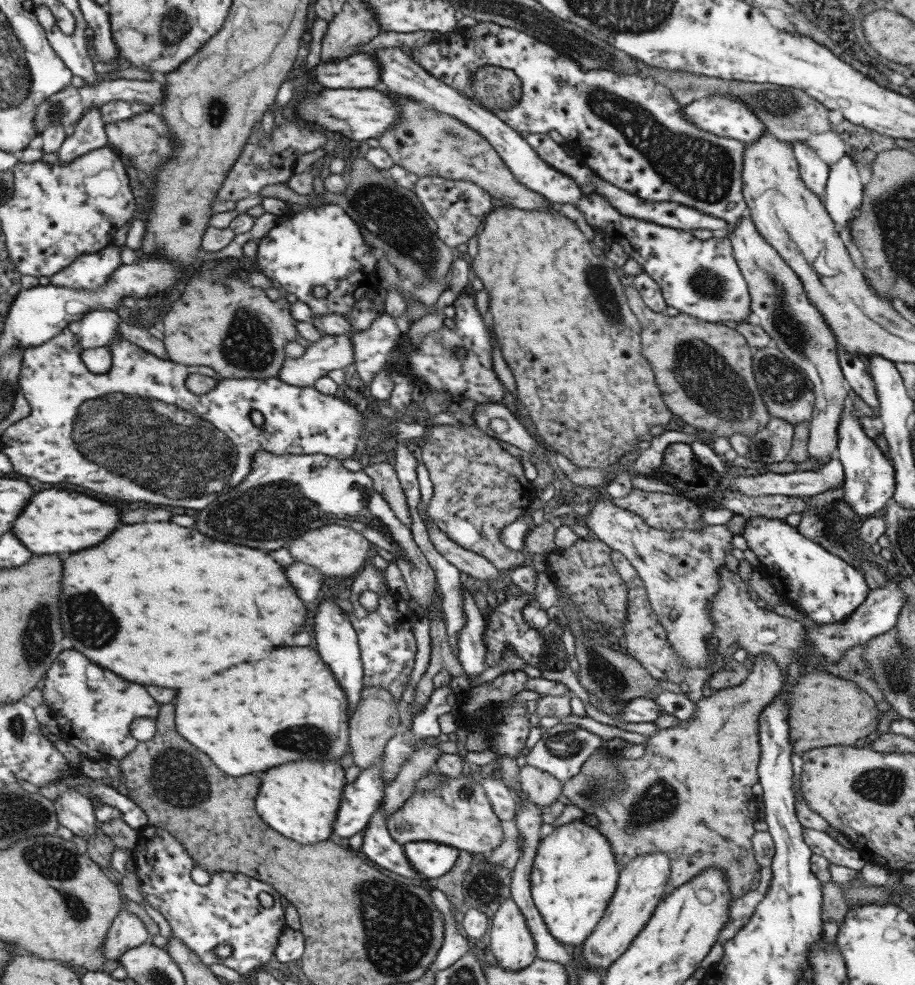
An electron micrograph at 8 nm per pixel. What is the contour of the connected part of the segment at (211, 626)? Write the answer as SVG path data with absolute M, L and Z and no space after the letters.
M142 522L142 524L124 524L124 526L120 526L120 528L116 528L104 542L100 542L98 546L92 546L92 548L86 548L86 550L82 550L82 552L76 552L76 554L72 554L70 558L66 558L64 562L62 562L62 596L98 596L98 598L60 598L60 618L62 618L62 630L64 630L64 638L68 638L70 640L70 648L74 648L76 652L80 652L80 654L84 654L90 662L94 662L94 664L98 664L98 666L104 666L104 668L108 668L110 672L116 674L116 676L120 676L120 678L124 678L124 680L130 680L130 682L140 682L140 684L144 684L144 686L162 686L162 688L182 688L182 686L186 686L186 682L190 682L190 680L196 680L196 678L200 678L200 680L206 680L206 678L210 678L210 676L214 676L214 674L218 674L218 672L224 672L224 670L228 670L228 668L232 668L232 666L240 666L240 664L246 664L246 662L254 662L254 668L256 668L256 660L260 660L260 658L264 658L266 654L269 652L269 648L274 648L274 646L282 646L282 642L286 640L286 638L290 638L290 636L294 636L294 630L298 632L300 628L302 628L302 624L304 624L304 614L306 614L306 606L304 606L304 602L296 596L296 592L294 592L294 588L288 584L288 580L286 580L286 576L284 576L284 570L266 554L266 552L260 552L260 550L252 550L252 548L248 548L248 546L232 546L230 542L216 542L216 540L210 540L208 536L204 536L204 534L200 534L198 530L194 530L194 528L182 528L182 526L176 526L176 524L170 524L170 522Z

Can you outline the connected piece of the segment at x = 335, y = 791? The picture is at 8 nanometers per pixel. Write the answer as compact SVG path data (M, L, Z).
M298 760L298 762L286 762L282 766L274 766L272 770L264 772L264 776L261 776L264 780L260 783L259 794L255 799L256 812L268 826L293 841L309 845L326 841L332 834L332 821L336 817L344 785L348 783L344 771L339 761Z

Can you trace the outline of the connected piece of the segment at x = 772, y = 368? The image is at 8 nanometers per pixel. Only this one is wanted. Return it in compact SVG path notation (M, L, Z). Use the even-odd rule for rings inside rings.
M764 347L753 352L753 376L772 419L780 418L794 427L811 420L815 404L812 381L778 348Z

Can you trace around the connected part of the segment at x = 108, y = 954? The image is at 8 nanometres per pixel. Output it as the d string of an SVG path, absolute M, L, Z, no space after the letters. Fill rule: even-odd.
M122 908L113 920L102 952L107 959L118 959L132 948L149 941L149 933L144 922L132 912Z

